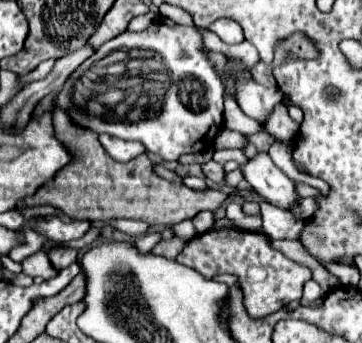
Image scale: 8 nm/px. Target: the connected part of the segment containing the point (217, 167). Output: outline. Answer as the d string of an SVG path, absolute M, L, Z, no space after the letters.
M207 162L207 164L201 164L201 170L203 170L203 174L209 178L209 180L213 180L213 182L217 182L217 184L221 184L223 182L223 176L225 176L225 172L223 172L223 166L221 164L217 164L217 162Z

